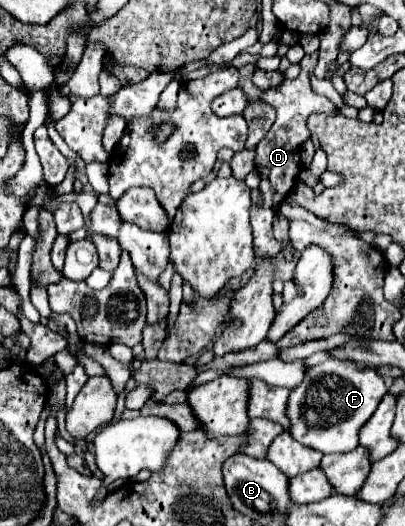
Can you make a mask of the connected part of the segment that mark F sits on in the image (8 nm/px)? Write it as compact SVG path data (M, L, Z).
M328 358L306 370L304 380L290 392L286 416L290 420L290 436L322 454L350 452L358 446L358 430L362 422L374 414L380 400L388 392L376 370L358 370L352 362L334 362Z

